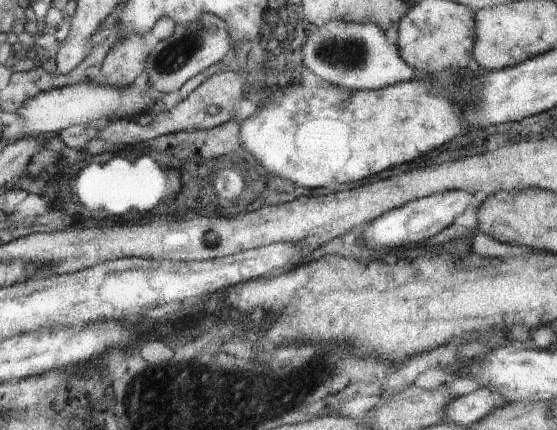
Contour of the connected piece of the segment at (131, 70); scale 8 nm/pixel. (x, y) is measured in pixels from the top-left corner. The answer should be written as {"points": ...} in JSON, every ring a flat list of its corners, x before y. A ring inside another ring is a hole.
{"points":[[126,36,106,54,96,82,117,88,126,88,145,71,146,37]]}

